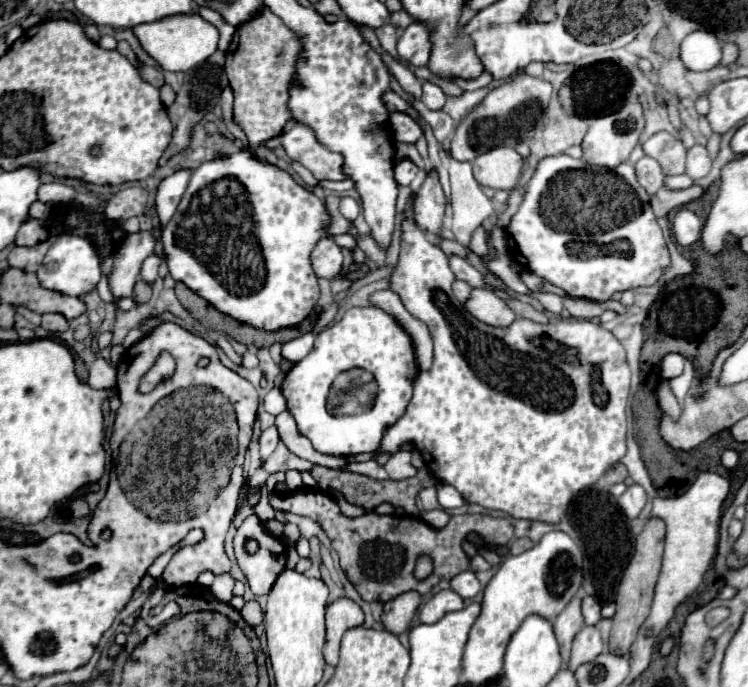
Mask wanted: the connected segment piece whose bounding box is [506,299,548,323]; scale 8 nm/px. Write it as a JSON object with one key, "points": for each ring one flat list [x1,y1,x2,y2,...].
{"points":[[506,299,506,301,508,301,508,305,510,305,510,309,512,309,518,317,526,317,526,319,532,319,532,321,536,321,536,323,548,323,546,313,536,311,532,305,528,305,528,303,524,303,524,301,518,301,518,299]]}

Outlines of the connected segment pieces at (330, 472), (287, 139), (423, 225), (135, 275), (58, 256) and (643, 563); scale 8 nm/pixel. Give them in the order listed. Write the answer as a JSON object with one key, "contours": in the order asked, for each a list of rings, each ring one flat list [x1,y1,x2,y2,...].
{"contours":[[[314,465,310,469,310,475,316,479,318,487,322,491,336,491,340,493,348,503,352,505,358,505,366,511,372,511,374,507,378,507,380,503,390,503,394,507,412,507,414,505,414,499,416,499,416,485,408,481,374,481,370,477,364,477,360,473,352,473,352,471,334,471,334,469,326,469,326,467,320,467,320,465]],[[296,123,290,131,282,133,280,137,274,137,266,143,268,149,276,149,282,145,284,145,286,153,290,155,290,159,300,161,306,169,312,171,312,175,318,181,348,179,348,175,342,171,344,157,340,157,340,153,334,153,328,147,320,145,320,141,316,141,316,133,312,133,312,127,308,127,304,123]],[[432,171,430,175,426,175,424,183,420,185,414,197,416,225,426,233,438,235,444,219,444,209,446,209,446,199,442,189,438,189,438,175]],[[138,231,122,239,114,253,112,273,108,275,108,287,114,299,132,297,132,289,140,279,140,265,148,255,152,255,152,249,154,237,150,231]],[[62,233,48,247,48,253,46,253,40,269,36,271,36,275,44,289,60,291,60,293,72,295,72,297,82,297,98,285,98,281,102,277,102,269,100,269,100,259,98,259,98,253,94,249,92,241,88,241,86,237,80,237,80,235]],[[648,519,646,527,642,529,642,533,636,539,636,553,630,559,620,587,618,587,618,595,616,595,616,613,612,617,612,633,610,633,610,651,616,655,626,655,630,645,636,639,636,633,640,629,640,625,644,623,644,619,650,613,650,605,652,605,652,589,656,585,658,573,660,573,660,561,662,561,662,551,664,551,664,521,662,519]]]}

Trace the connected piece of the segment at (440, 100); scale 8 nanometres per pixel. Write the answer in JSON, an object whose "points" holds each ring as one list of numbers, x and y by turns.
{"points":[[426,81,424,85,424,93,422,93,422,103,432,109,432,111,440,111,444,107,444,101,446,101,446,95,442,93,442,89,430,81]]}

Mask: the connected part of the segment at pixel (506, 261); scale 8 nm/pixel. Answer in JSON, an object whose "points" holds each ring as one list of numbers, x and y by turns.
{"points":[[509,255,497,256,494,260,484,262,484,265,513,291,529,295,530,290,520,281,519,274,511,269,512,259]]}

